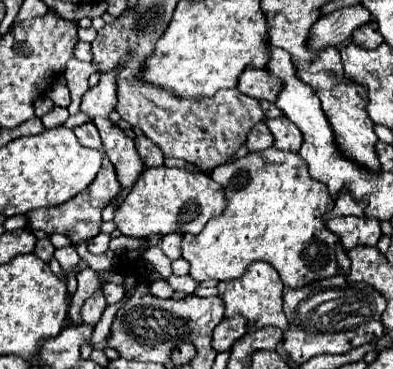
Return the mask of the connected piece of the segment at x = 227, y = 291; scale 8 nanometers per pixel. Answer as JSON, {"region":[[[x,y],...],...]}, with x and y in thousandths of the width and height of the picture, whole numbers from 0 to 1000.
{"region":[[[654,707],[634,718],[634,729],[618,740],[618,751],[588,756],[588,762],[562,762],[552,772],[557,805],[573,816],[573,859],[598,859],[613,854],[628,864],[628,902],[659,897],[669,886],[710,886],[730,892],[730,864],[720,854],[720,767],[705,745],[705,734],[674,713]]]}

